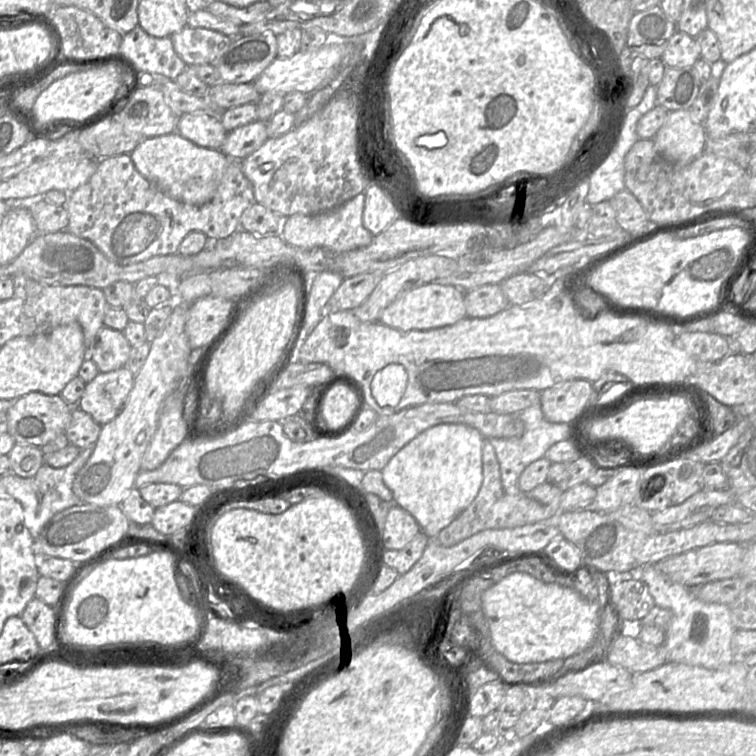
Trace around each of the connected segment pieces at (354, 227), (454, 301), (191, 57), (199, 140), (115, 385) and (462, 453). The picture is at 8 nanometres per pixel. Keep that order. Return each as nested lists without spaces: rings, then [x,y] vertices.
[[[364,192],[342,205],[322,213],[294,214],[283,220],[280,235],[288,244],[297,248],[323,247],[330,251],[344,252],[368,246],[373,235],[363,225]]]
[[[430,282],[399,296],[382,311],[378,321],[400,330],[429,330],[452,325],[464,317],[464,291],[451,284]]]
[[[185,26],[170,38],[175,52],[188,66],[215,62],[233,39],[217,31],[190,26]]]
[[[203,112],[180,115],[176,132],[195,145],[210,149],[221,149],[228,134],[218,115]]]
[[[123,367],[107,373],[100,372],[85,386],[76,406],[103,426],[111,422],[123,408],[134,385],[134,375]]]
[[[438,424],[413,438],[381,470],[385,485],[393,493],[393,504],[410,513],[430,539],[477,496],[483,481],[484,439],[477,429],[465,424]]]

